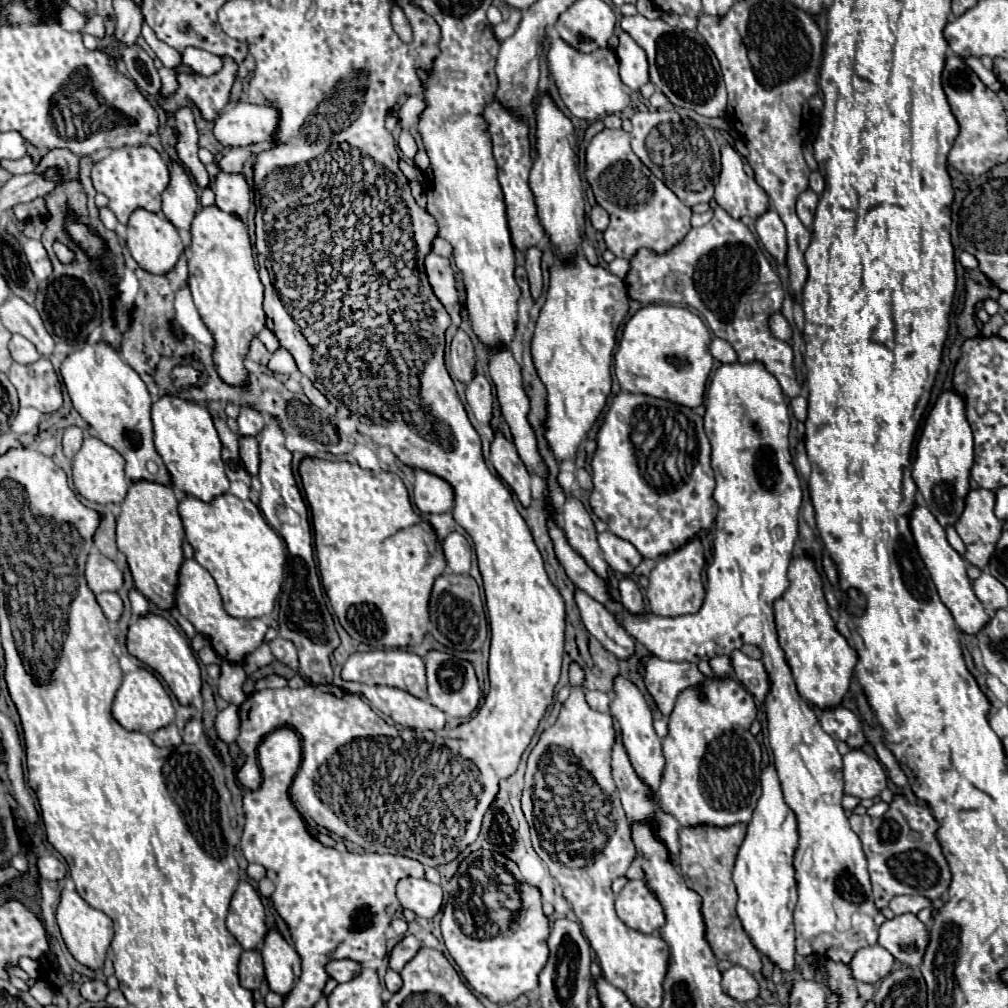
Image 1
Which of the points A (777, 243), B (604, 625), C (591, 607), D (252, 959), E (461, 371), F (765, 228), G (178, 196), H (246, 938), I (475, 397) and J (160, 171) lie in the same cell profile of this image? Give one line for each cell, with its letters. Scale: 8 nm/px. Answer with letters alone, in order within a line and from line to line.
A F
B C
D
E
G
H
I
J

